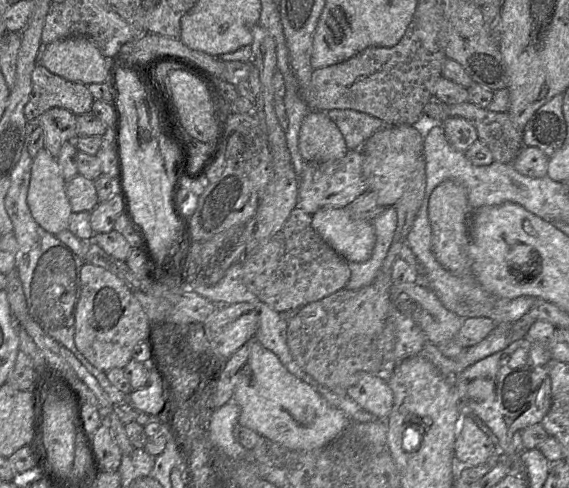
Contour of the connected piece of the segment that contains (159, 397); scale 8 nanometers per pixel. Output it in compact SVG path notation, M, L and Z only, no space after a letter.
M155 357L148 358L149 375L146 384L129 394L129 403L134 409L158 415L164 406L164 377Z

